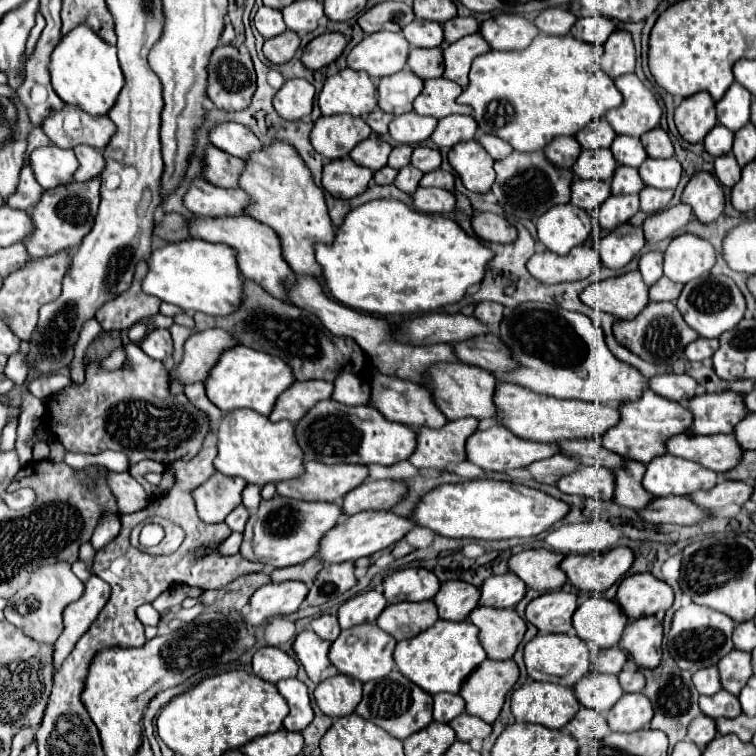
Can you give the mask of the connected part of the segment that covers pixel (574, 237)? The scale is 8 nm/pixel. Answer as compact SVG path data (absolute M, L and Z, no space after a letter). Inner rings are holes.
M567 203L555 205L547 213L543 213L537 221L539 241L553 253L565 255L573 247L583 245L595 225L593 213Z

